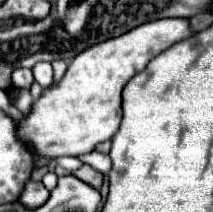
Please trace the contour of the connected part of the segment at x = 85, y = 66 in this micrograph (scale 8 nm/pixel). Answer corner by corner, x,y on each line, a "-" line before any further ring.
158,19
78,53
64,77
44,89
30,113
16,125
16,137
28,147
34,167
48,167
64,155
90,153
98,143
112,139
120,127
120,93
128,79
140,73
158,53
190,35
192,31
186,19

